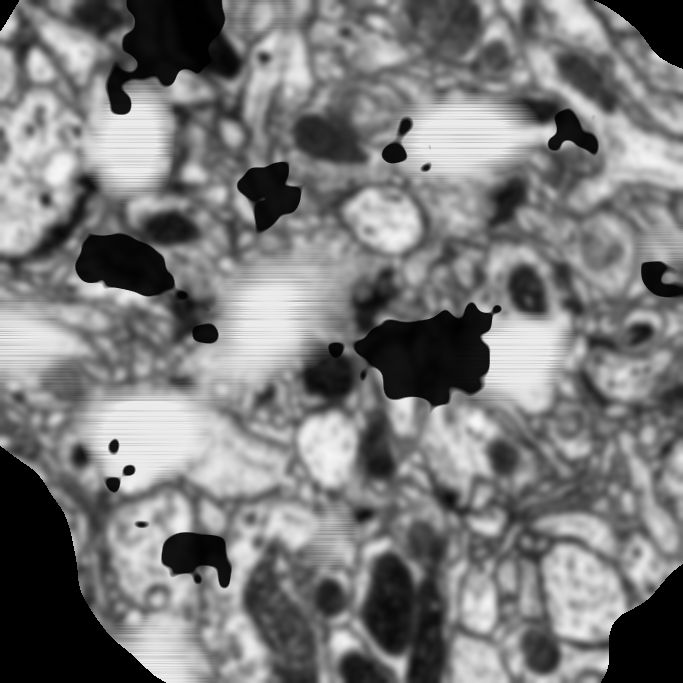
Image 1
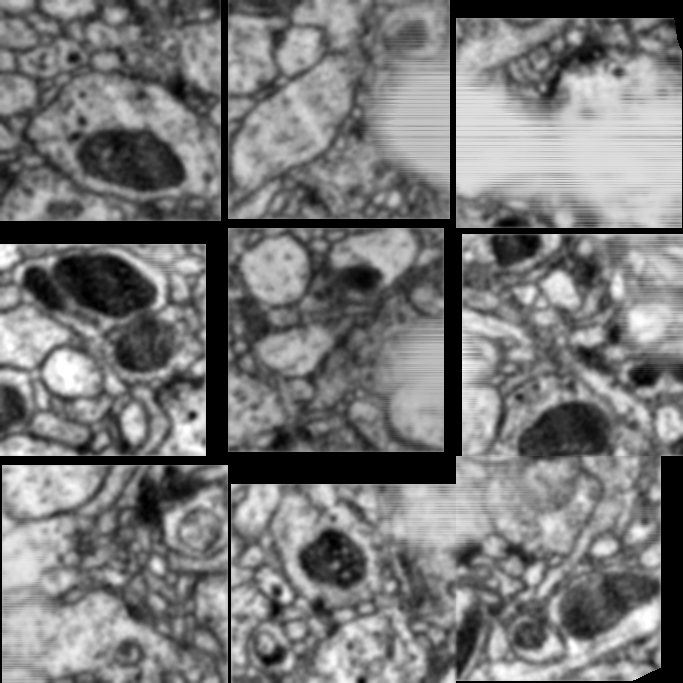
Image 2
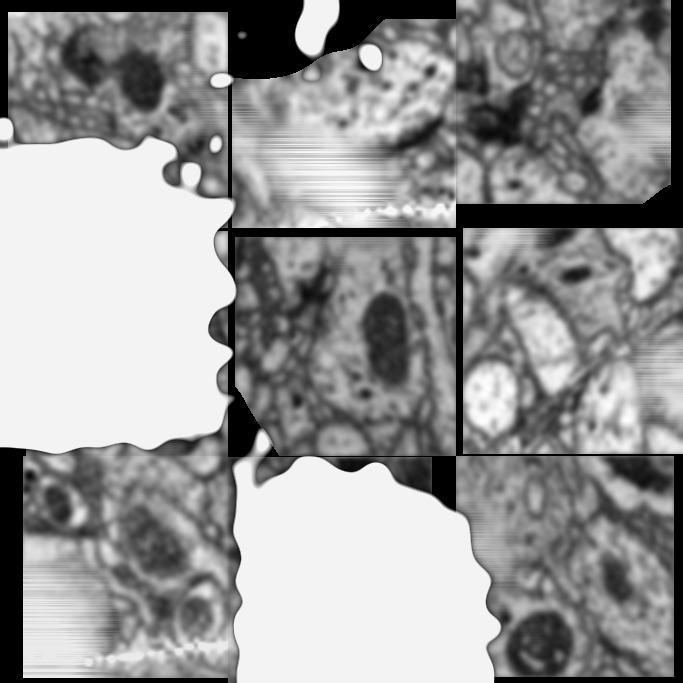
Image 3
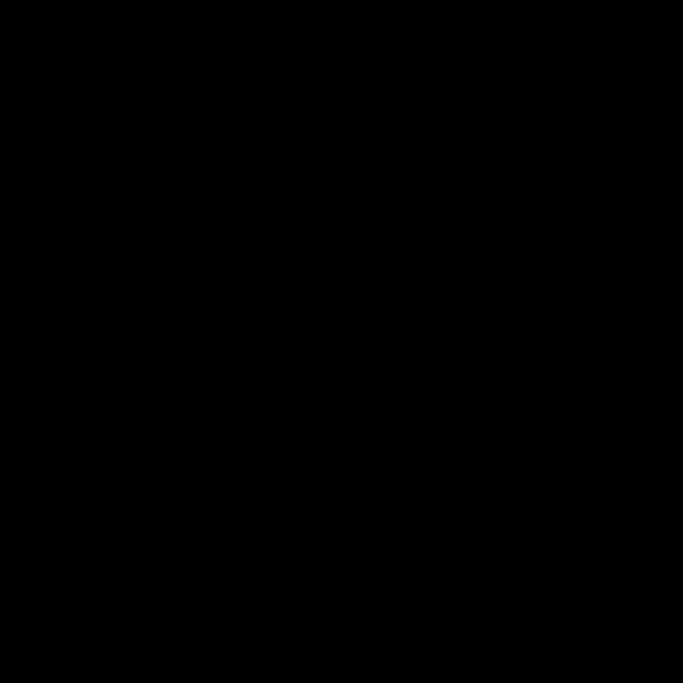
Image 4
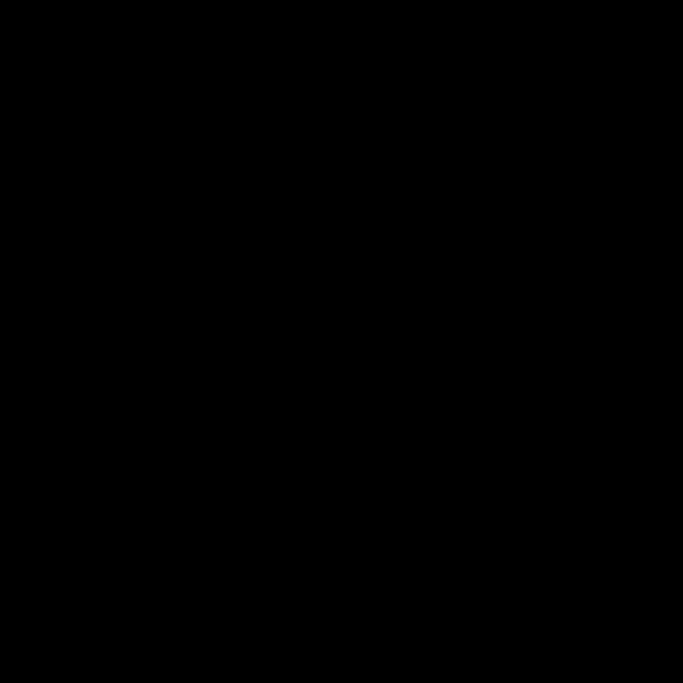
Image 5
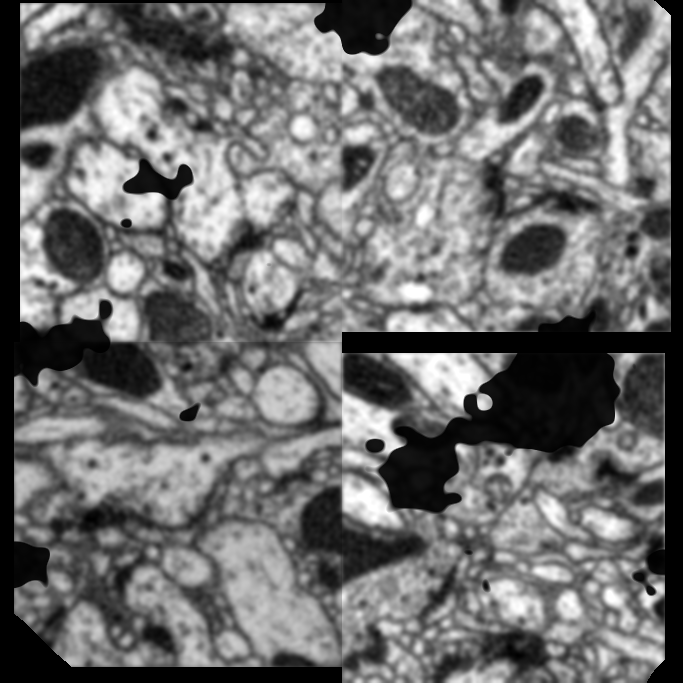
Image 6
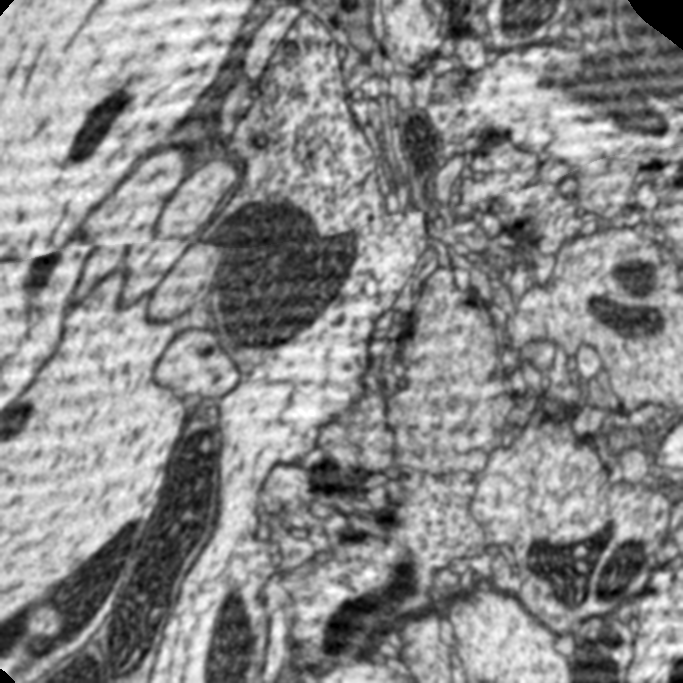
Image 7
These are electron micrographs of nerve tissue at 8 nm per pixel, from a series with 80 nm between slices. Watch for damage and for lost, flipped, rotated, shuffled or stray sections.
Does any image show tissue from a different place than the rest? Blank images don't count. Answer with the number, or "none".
7

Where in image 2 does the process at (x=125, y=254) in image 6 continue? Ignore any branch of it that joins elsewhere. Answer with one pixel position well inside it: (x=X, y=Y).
(x=70, y=374)

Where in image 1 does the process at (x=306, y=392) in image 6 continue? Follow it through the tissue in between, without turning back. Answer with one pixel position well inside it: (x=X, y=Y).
(x=330, y=444)

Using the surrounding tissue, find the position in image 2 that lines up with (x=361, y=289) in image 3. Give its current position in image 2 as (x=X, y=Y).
(x=186, y=140)

